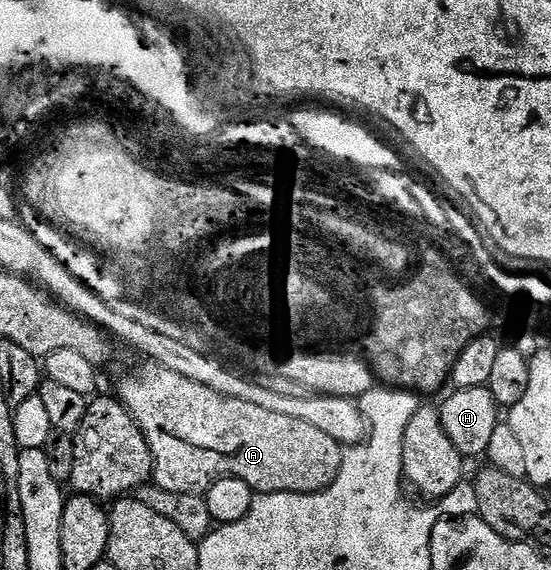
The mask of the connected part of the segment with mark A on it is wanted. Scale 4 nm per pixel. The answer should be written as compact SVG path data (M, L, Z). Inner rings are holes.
M143 363L143 368L138 368L135 372L130 372L118 384L117 399L121 400L122 405L132 414L134 421L140 426L148 446L152 450L154 459L153 483L160 490L168 490L172 494L192 494L197 492L205 494L212 485L224 476L235 476L248 486L254 489L255 493L264 492L323 492L332 481L338 477L342 469L343 445L338 444L328 434L316 430L316 426L309 422L300 422L300 418L287 418L284 414L272 414L272 410L264 410L260 406L251 406L248 402L240 402L240 398L228 398L224 394L216 394L216 390L208 390L208 386L200 386L200 382L192 382L190 378L183 378L180 374L172 374L172 370L164 370L164 366L159 364Z

